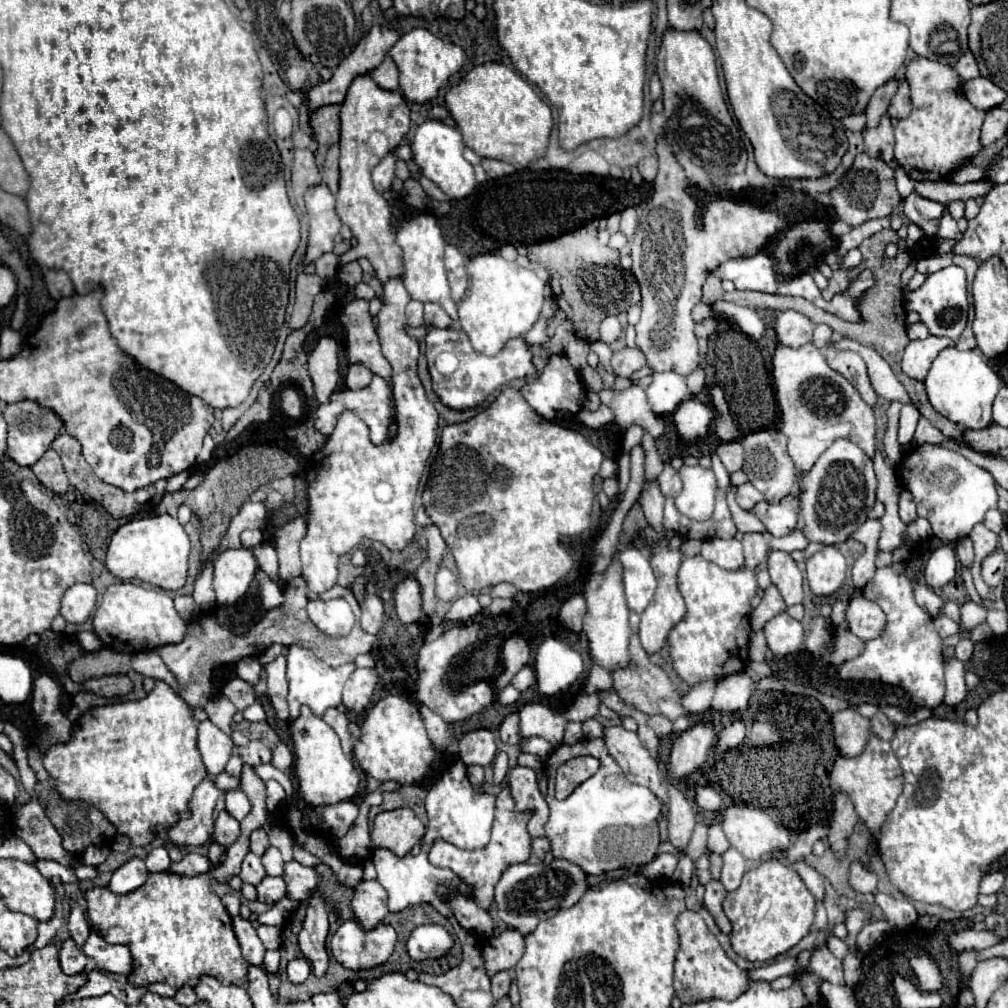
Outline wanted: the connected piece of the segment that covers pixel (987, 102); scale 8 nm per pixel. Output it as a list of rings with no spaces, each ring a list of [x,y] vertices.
[[[983,76],[963,80],[961,94],[979,110],[991,110],[1007,98],[1007,92],[1003,92],[999,86],[995,86],[991,80]]]

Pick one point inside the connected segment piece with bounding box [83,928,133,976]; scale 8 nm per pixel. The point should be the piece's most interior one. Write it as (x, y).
(116, 958)

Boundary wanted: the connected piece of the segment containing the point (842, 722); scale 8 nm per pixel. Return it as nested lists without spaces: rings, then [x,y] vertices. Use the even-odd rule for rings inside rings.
[[[851,708],[839,710],[833,714],[833,734],[839,752],[847,758],[853,758],[865,750],[871,738],[871,722]]]

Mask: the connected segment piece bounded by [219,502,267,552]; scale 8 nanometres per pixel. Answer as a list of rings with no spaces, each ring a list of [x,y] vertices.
[[[245,502],[243,508],[239,510],[239,514],[231,520],[231,524],[227,528],[227,534],[221,540],[219,552],[223,548],[241,548],[239,534],[243,530],[247,530],[247,528],[259,528],[259,530],[263,530],[265,526],[267,526],[265,506],[263,504],[255,504],[255,502]]]

